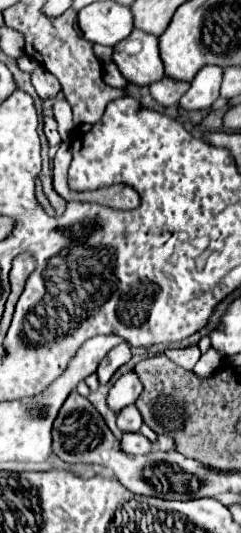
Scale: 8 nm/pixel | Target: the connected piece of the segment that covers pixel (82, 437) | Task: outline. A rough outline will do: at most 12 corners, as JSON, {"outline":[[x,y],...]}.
{"outline":[[77,391],[53,425],[53,453],[95,463],[139,495],[169,499],[179,453],[125,455]]}

